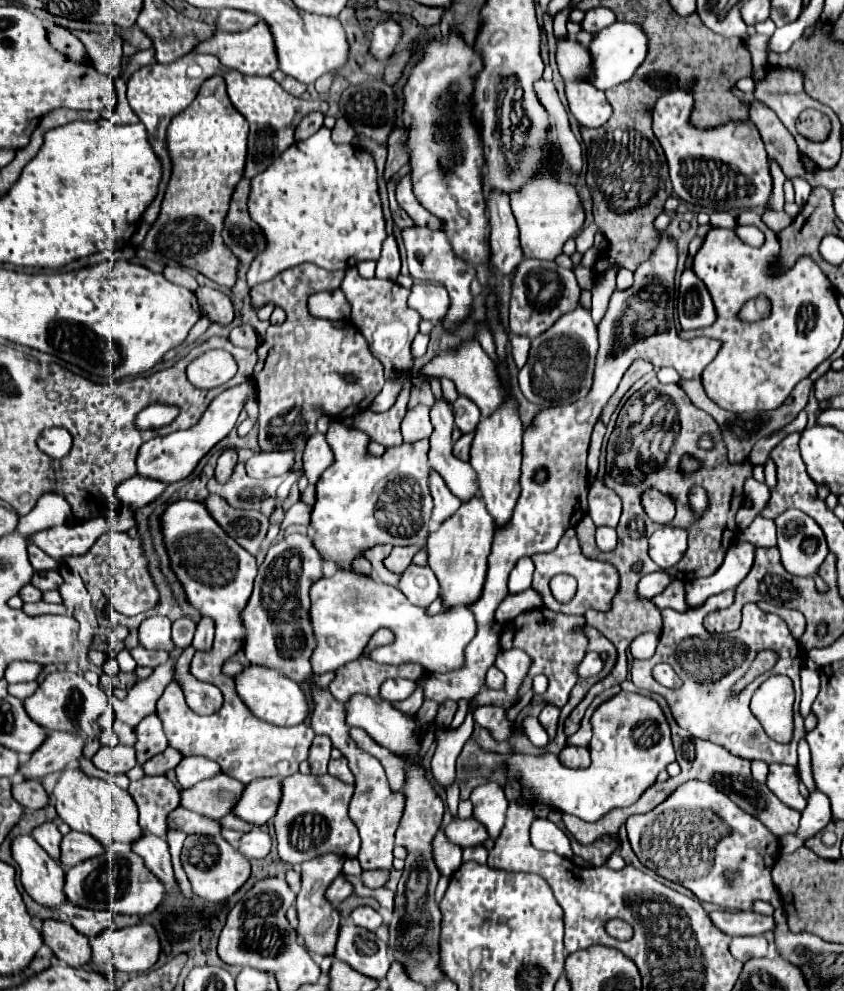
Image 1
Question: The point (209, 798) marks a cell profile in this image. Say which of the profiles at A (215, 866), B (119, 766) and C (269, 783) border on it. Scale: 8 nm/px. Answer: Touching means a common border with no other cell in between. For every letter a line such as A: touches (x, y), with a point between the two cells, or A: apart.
A: apart
B: apart
C: touches (237, 799)

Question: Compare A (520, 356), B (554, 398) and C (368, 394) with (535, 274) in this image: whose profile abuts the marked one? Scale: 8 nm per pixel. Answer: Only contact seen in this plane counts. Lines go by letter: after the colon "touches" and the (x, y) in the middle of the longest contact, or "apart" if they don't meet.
A: touches (521, 335)
B: touches (555, 320)
C: apart

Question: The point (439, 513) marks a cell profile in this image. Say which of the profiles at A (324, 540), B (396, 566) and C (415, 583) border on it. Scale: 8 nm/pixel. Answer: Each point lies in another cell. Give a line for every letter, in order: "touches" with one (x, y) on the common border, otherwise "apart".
A: touches (432, 500)
B: apart
C: apart

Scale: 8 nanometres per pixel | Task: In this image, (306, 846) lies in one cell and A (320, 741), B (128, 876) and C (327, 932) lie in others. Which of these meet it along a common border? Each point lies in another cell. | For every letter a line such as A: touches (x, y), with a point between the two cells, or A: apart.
A: touches (319, 774)
B: apart
C: touches (323, 854)

